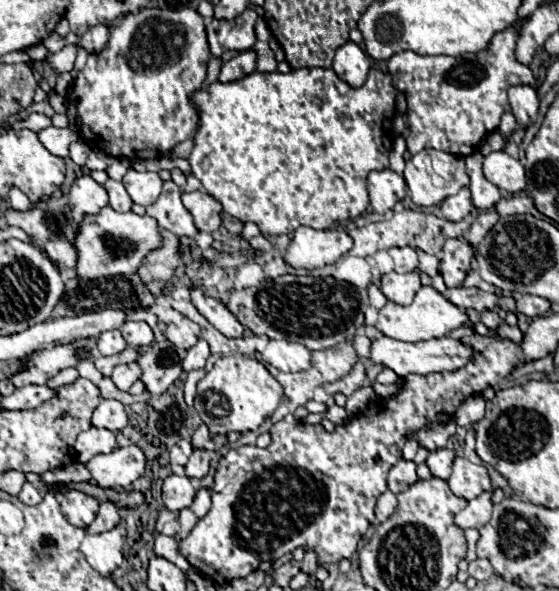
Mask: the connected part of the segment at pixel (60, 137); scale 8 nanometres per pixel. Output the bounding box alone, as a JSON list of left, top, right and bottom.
[38,126,78,158]

